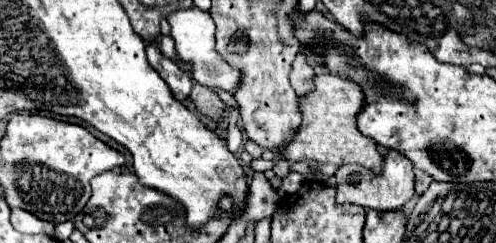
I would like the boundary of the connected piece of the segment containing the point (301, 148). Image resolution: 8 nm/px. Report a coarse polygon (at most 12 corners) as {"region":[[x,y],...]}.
{"region":[[315,75],[283,159],[379,175],[383,153],[355,123],[363,89]]}

